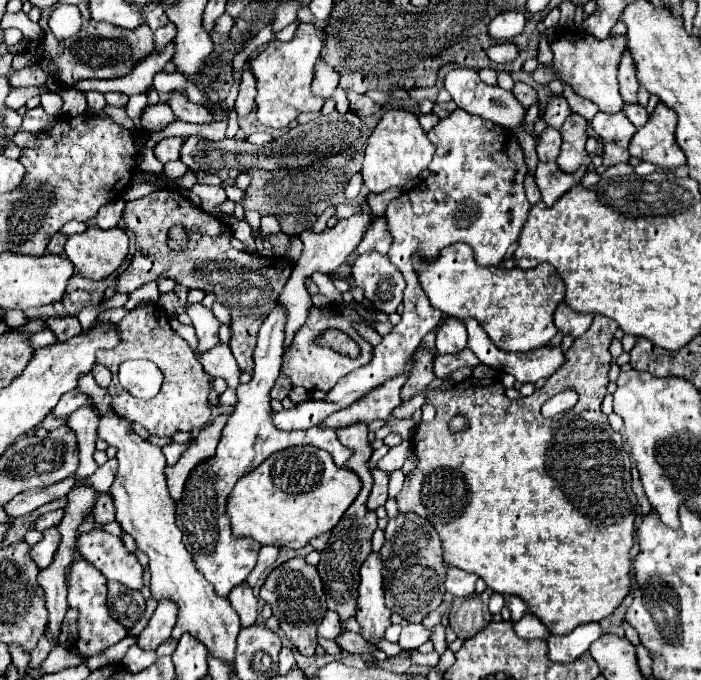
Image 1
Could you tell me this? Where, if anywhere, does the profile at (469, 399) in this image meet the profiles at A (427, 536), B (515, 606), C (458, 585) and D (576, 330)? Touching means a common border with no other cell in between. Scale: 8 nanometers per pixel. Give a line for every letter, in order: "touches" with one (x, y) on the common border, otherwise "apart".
A: touches (433, 526)
B: touches (521, 598)
C: touches (463, 570)
D: touches (587, 329)

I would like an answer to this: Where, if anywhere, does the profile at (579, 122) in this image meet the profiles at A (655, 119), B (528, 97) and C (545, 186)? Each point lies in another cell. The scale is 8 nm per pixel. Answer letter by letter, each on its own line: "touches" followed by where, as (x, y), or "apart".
A: apart
B: apart
C: touches (573, 171)

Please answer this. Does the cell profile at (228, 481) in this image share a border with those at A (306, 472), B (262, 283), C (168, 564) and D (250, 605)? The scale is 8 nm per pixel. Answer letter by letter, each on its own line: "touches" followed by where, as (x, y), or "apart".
A: touches (257, 467)
B: touches (256, 338)
C: touches (193, 557)
D: touches (235, 586)

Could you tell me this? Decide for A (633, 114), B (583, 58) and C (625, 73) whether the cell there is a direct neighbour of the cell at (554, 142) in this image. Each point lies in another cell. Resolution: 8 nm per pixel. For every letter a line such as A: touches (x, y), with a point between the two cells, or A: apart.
A: apart
B: apart
C: apart

